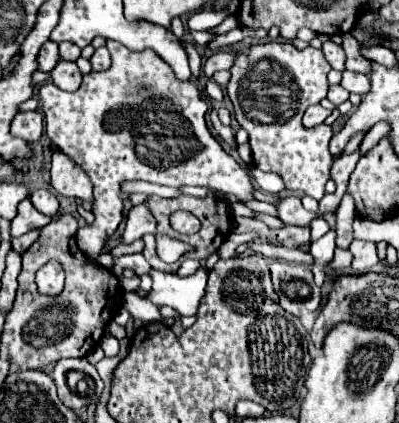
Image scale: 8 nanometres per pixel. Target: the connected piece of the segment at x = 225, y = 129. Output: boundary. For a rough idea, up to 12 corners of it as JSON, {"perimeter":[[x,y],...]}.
{"perimeter":[[211,110],[213,128],[219,138],[233,144],[233,132],[221,124],[217,110]]}

